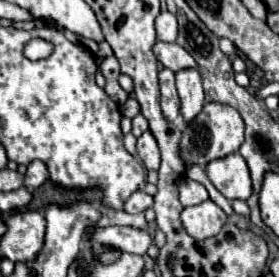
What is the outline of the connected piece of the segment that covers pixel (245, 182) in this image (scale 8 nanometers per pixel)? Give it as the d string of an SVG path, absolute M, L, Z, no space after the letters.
M239 152L209 162L205 174L227 200L247 200L253 192L249 168Z

